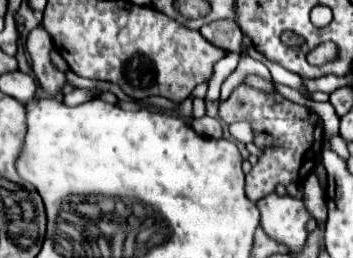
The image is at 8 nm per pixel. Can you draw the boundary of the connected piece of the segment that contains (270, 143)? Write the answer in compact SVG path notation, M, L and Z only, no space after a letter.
M245 84L237 86L229 100L219 104L219 118L227 124L233 122L249 122L255 130L255 144L263 150L259 164L253 166L251 174L247 176L247 198L261 200L263 196L271 194L277 184L297 182L301 184L311 170L321 160L321 146L323 146L323 124L317 114L309 108L299 106L281 94L265 94L261 90L253 90Z

